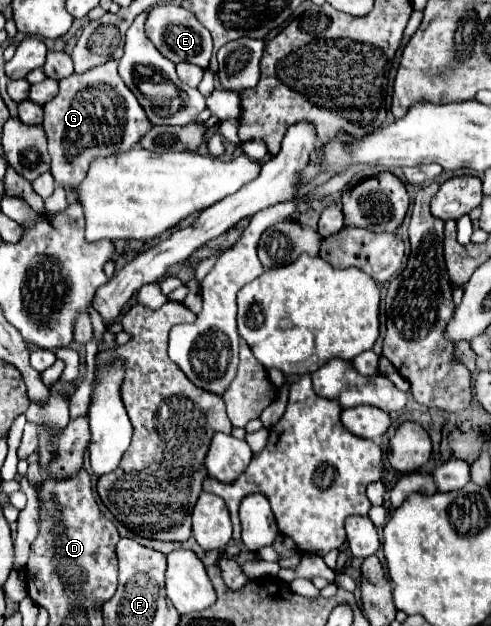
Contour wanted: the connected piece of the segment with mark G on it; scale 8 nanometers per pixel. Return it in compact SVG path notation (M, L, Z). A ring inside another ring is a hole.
M108 60L82 74L60 80L60 92L44 104L44 130L52 156L52 176L64 188L78 186L92 160L132 150L152 128L144 108L118 76L118 62ZM86 146L86 148L84 148Z

